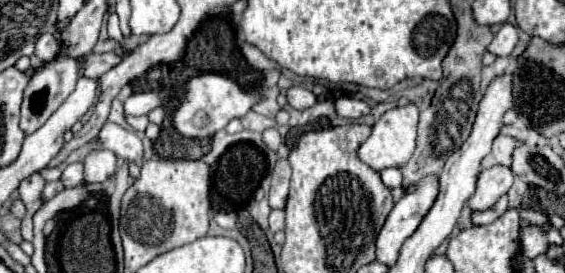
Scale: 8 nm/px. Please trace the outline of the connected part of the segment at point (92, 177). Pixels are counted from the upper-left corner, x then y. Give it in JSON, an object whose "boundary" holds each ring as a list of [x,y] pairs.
{"boundary":[[[93,149],[93,151],[85,157],[85,181],[101,183],[101,181],[105,181],[109,175],[115,173],[115,167],[117,167],[117,157],[115,157],[113,151]]]}

